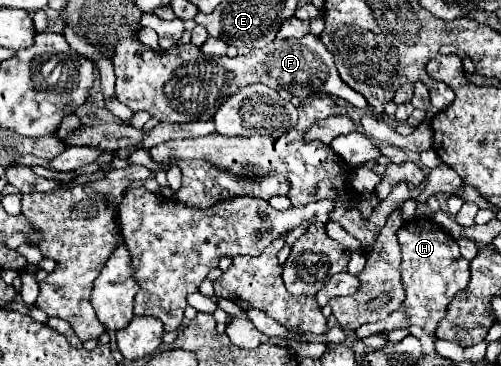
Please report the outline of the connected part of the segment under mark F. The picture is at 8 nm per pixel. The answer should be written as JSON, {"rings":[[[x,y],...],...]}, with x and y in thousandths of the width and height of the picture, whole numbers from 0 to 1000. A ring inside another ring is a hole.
{"rings":[[[625,90],[577,112],[549,107],[537,117],[537,128],[505,134],[501,145],[473,156],[409,150],[397,139],[397,128],[385,128],[385,117],[345,123],[325,150],[317,150],[277,112],[242,107],[226,156],[226,178],[234,205],[234,270],[265,303],[297,303],[309,325],[337,336],[425,325],[433,292],[441,292],[457,260],[501,227],[529,227],[549,249],[569,243],[593,270],[657,254],[689,270],[705,292],[737,298],[729,265],[681,221],[665,150]]]}

